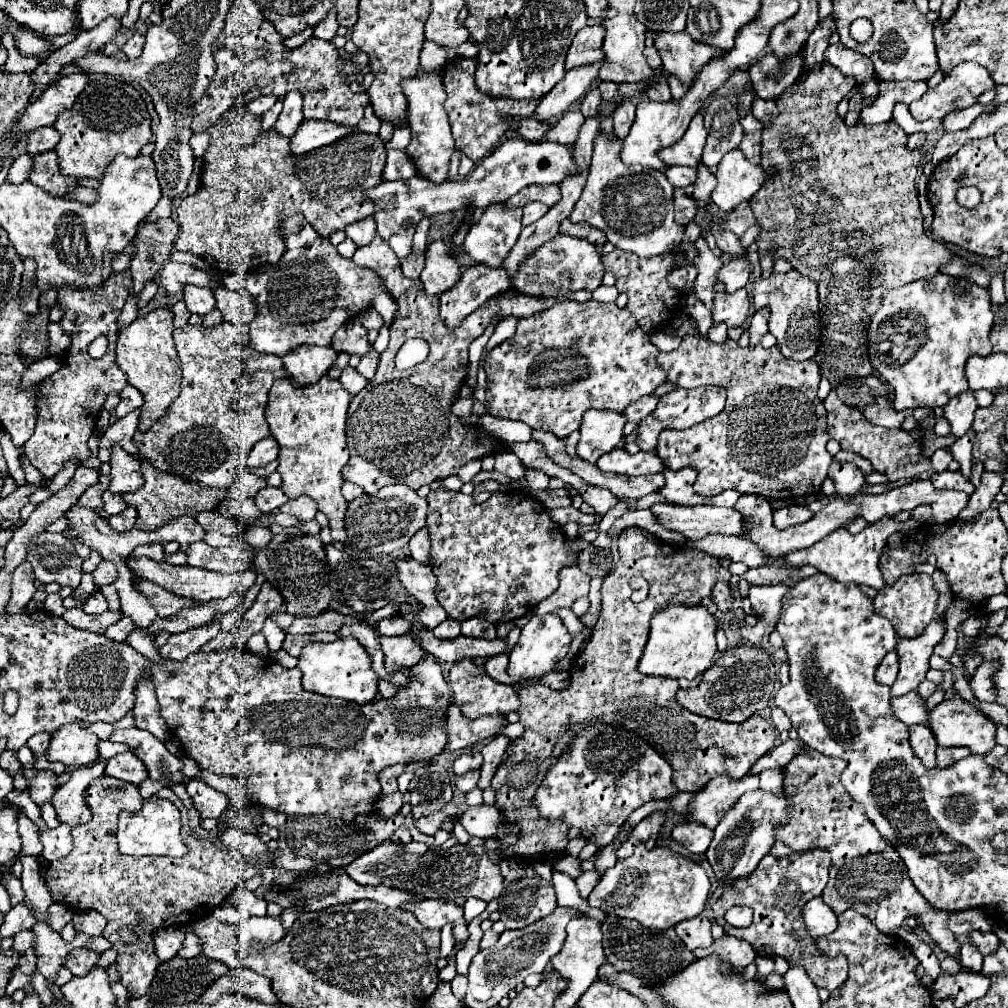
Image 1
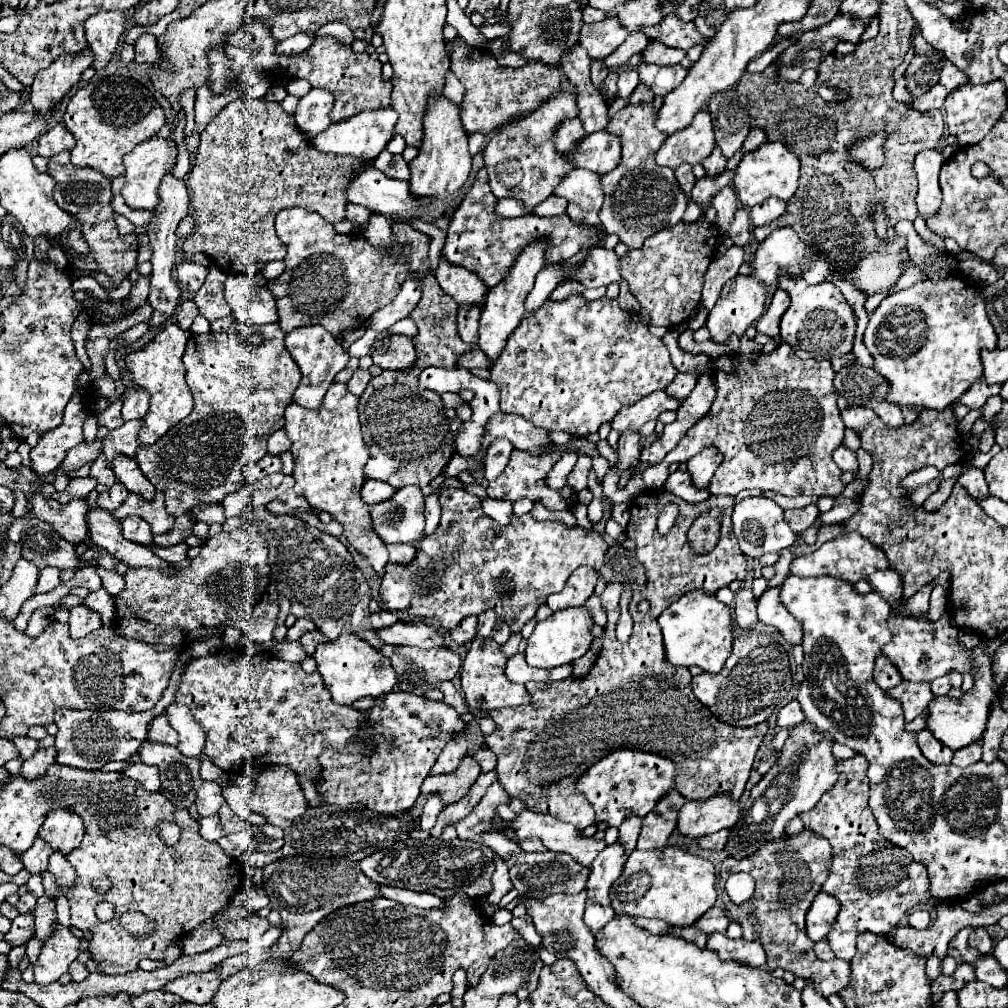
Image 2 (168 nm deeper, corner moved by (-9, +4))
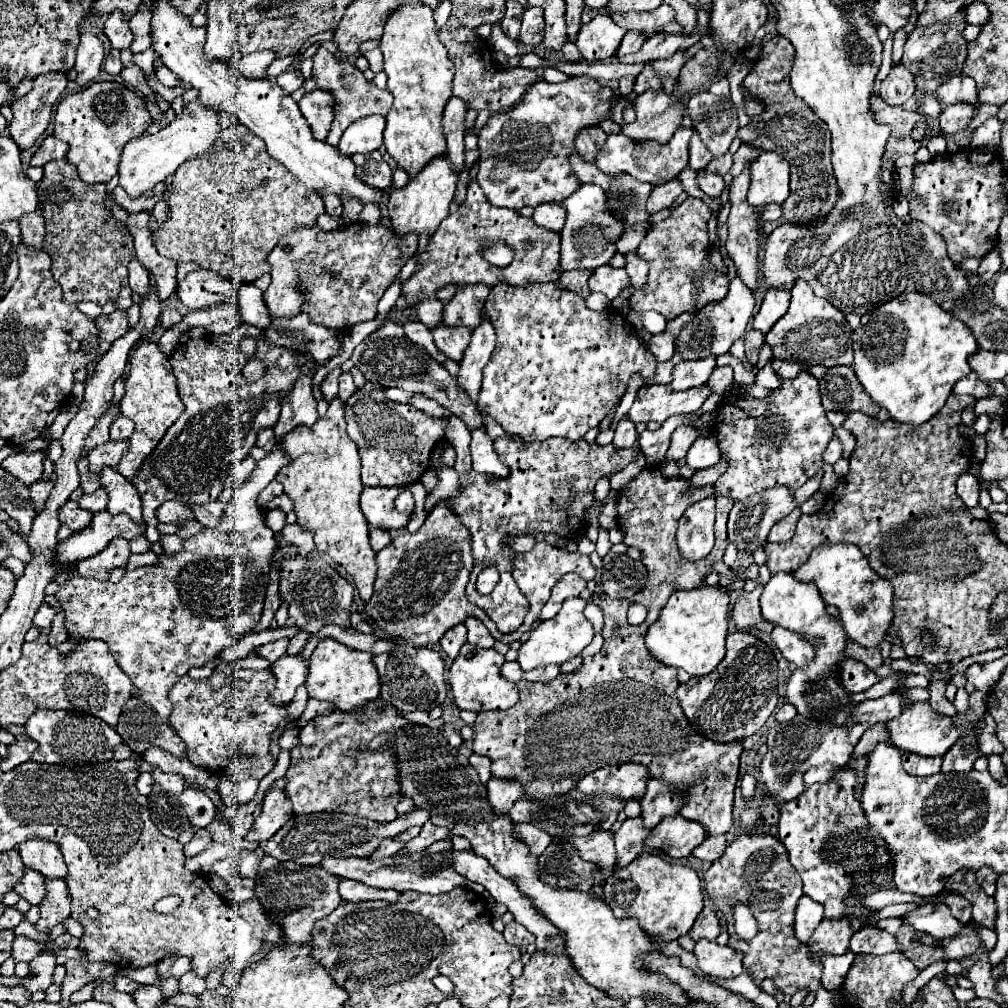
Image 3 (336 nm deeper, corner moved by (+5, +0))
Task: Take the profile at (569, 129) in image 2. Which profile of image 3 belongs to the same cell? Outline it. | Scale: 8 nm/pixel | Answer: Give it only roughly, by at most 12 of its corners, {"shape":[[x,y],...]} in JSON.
{"shape":[[578,151],[568,155],[572,173],[582,183],[596,183],[604,191],[610,187],[610,175],[584,161]]}

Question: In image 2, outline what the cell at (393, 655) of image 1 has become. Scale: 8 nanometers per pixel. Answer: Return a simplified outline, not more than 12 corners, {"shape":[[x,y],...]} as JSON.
{"shape":[[384,645],[400,691],[424,695],[460,669],[448,647]]}

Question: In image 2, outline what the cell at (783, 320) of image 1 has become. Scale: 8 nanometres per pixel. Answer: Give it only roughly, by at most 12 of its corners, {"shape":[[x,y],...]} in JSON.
{"shape":[[782,277],[780,337],[798,357],[852,351],[856,315],[834,283]]}

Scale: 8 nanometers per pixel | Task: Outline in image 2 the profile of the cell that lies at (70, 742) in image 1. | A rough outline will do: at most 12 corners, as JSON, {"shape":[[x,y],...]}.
{"shape":[[220,635],[180,653],[154,709],[54,713],[56,763],[100,769],[128,761],[152,717],[178,691],[186,663],[222,647]]}

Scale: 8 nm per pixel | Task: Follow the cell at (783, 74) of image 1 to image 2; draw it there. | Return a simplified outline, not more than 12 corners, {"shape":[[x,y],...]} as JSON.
{"shape":[[838,15],[778,55],[782,79],[798,81],[840,41],[858,45],[870,21]]}

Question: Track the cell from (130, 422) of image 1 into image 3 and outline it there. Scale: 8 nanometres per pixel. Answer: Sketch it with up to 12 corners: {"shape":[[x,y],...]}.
{"shape":[[108,441],[88,453],[90,471],[116,467],[126,441]]}

